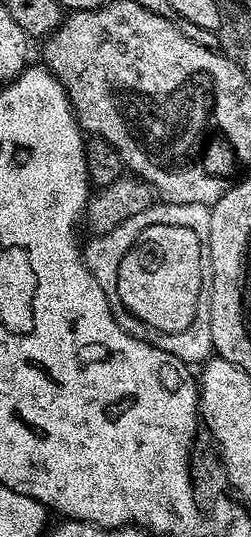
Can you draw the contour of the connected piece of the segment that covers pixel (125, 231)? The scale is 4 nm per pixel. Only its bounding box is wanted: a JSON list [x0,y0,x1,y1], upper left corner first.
[83,202,211,294]

